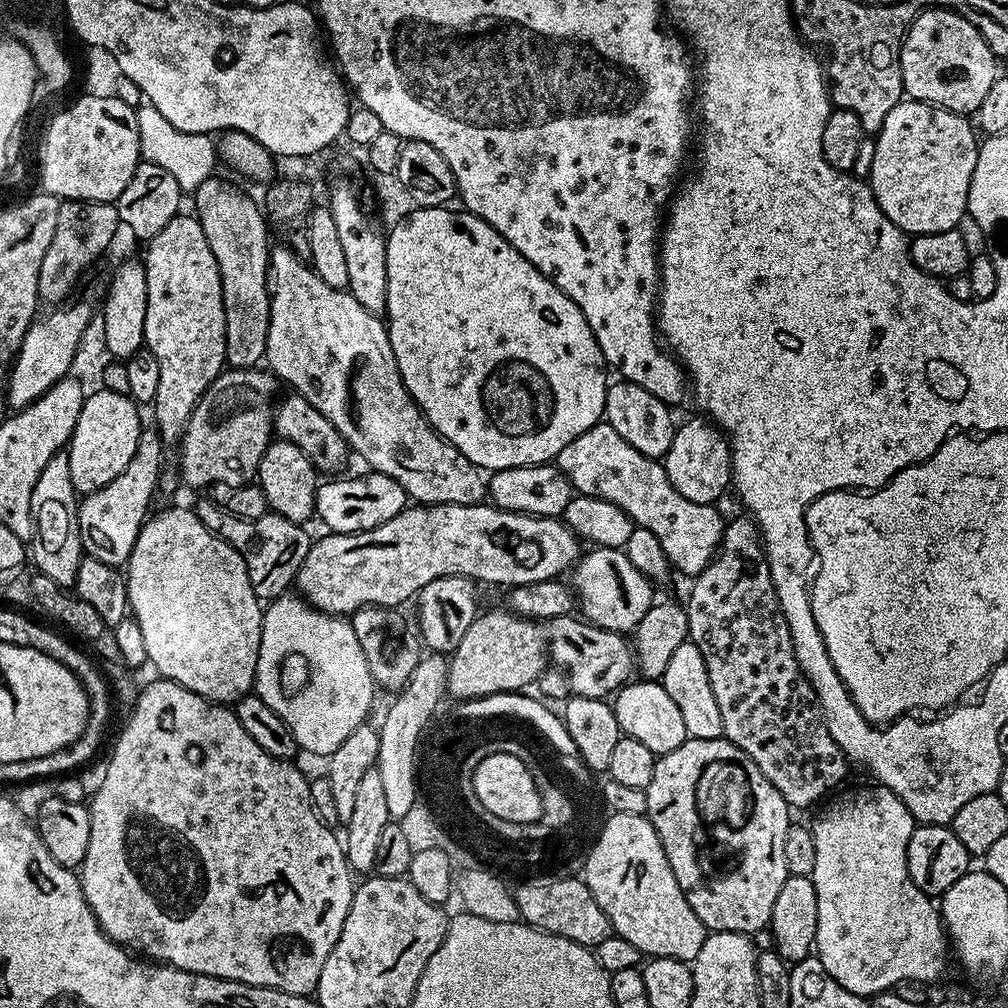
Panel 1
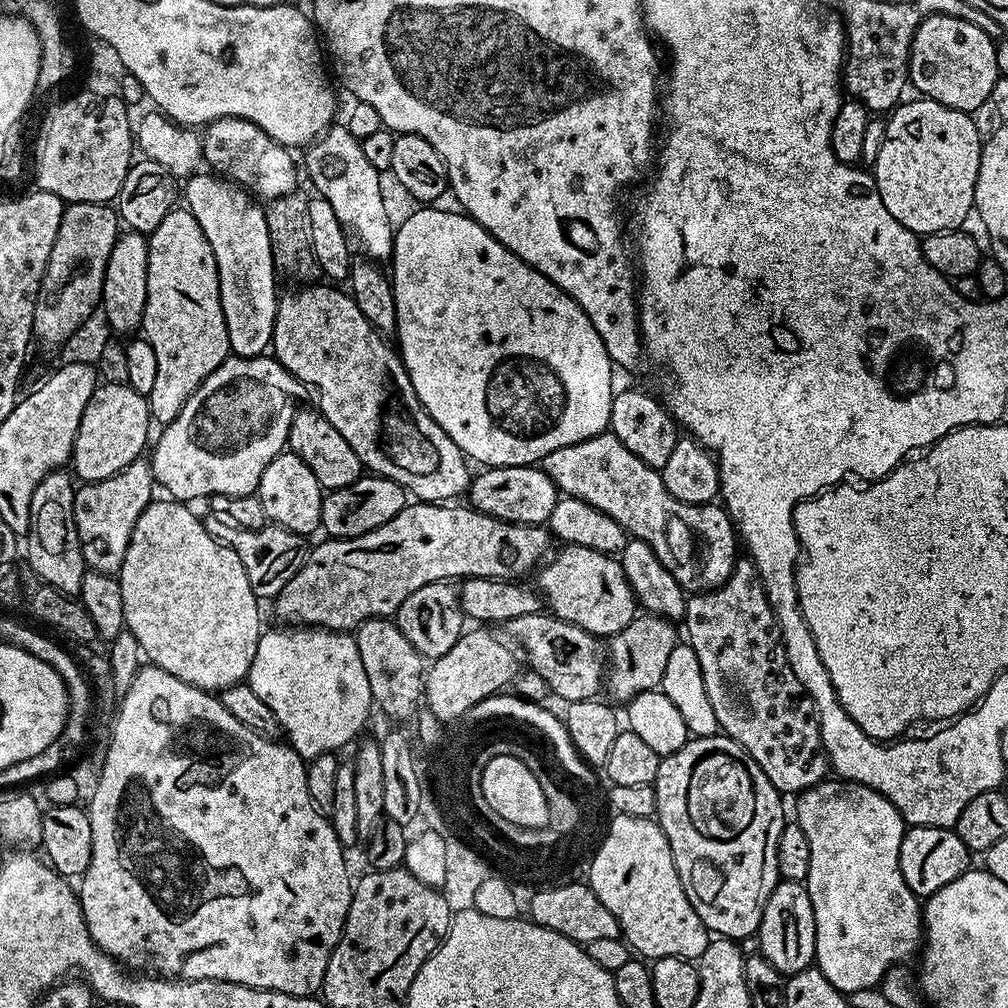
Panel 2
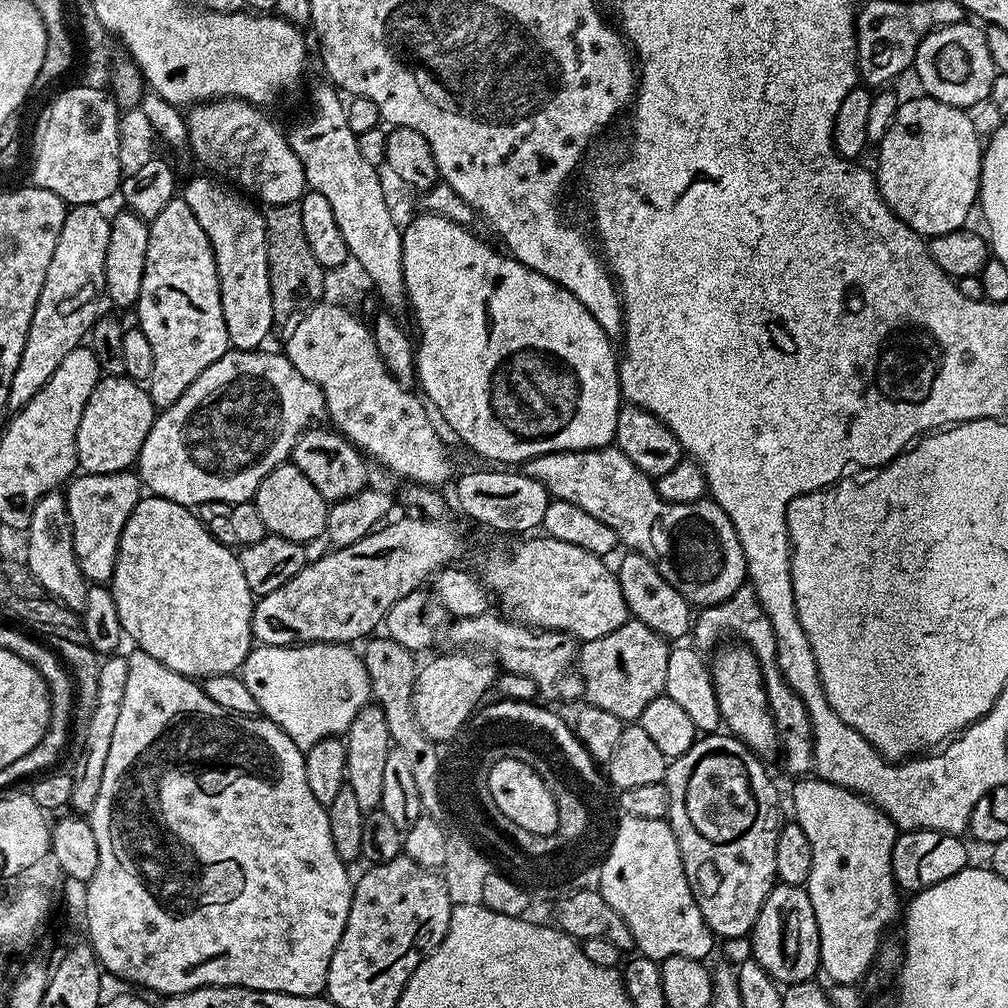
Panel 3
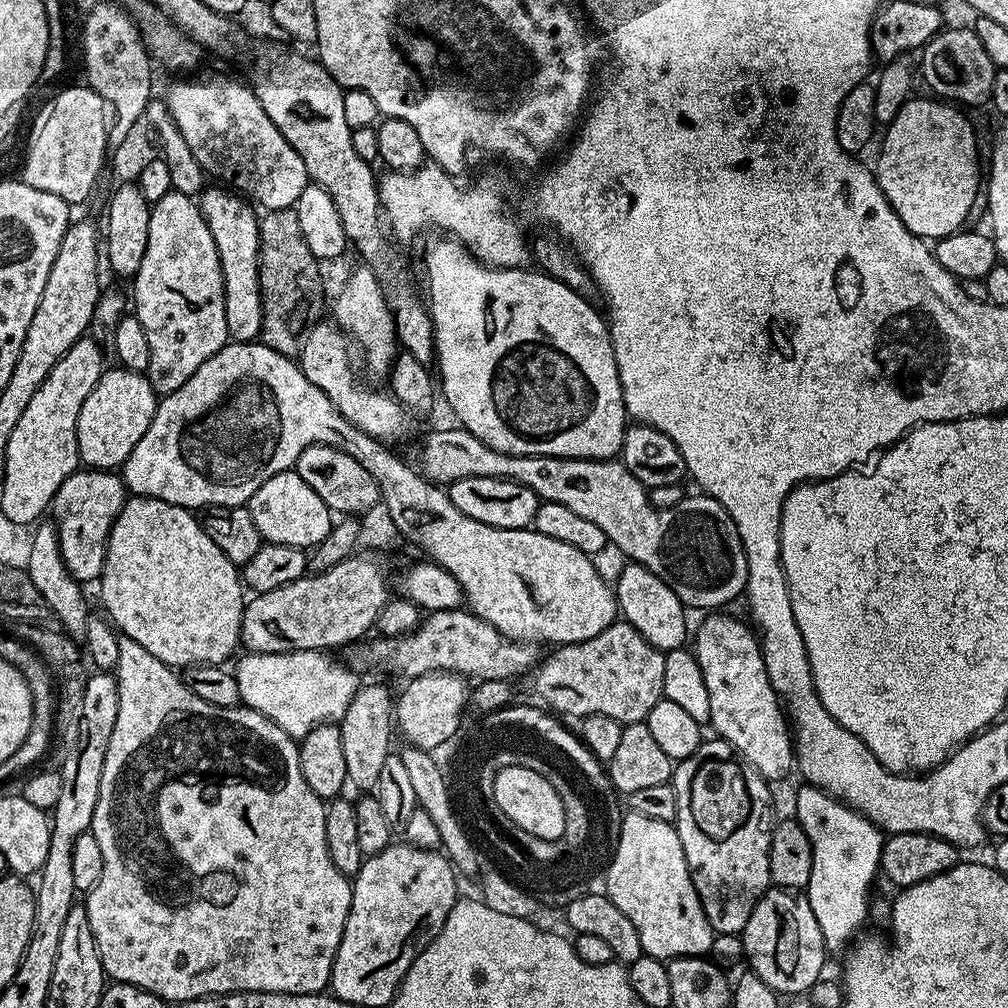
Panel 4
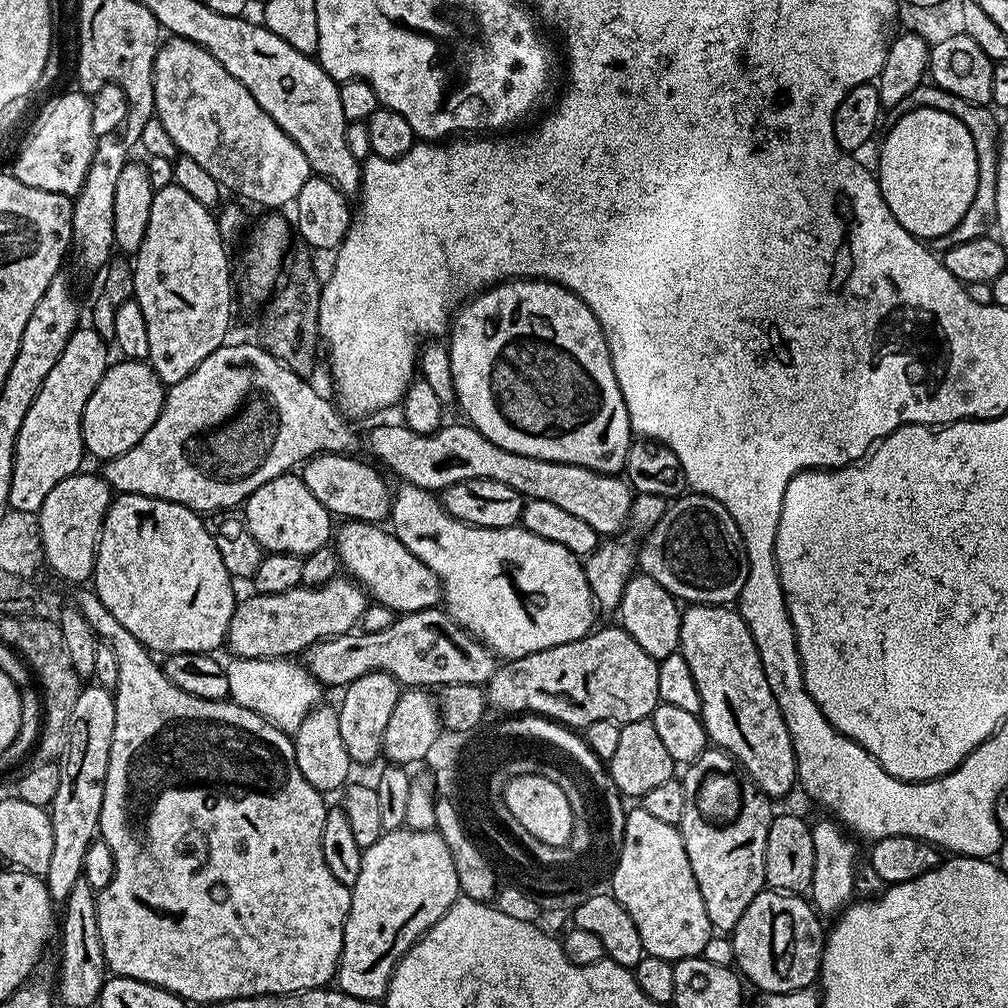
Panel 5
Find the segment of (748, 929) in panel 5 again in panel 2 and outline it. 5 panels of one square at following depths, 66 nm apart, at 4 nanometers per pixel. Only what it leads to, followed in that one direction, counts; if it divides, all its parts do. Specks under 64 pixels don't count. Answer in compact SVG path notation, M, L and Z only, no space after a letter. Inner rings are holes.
M780 880L764 907L758 933L759 955L765 956L785 977L813 967L816 958L814 906L807 887L798 880Z

